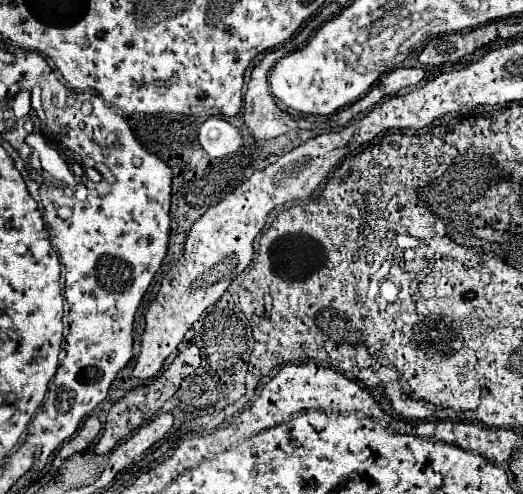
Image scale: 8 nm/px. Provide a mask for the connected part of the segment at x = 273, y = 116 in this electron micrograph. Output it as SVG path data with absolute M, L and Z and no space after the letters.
M286 46L276 48L274 52L268 52L254 68L248 82L248 90L244 94L244 122L254 138L258 140L272 140L280 134L286 134L288 130L296 128L296 120L282 112L268 86L268 70L276 64L278 58L286 54Z

